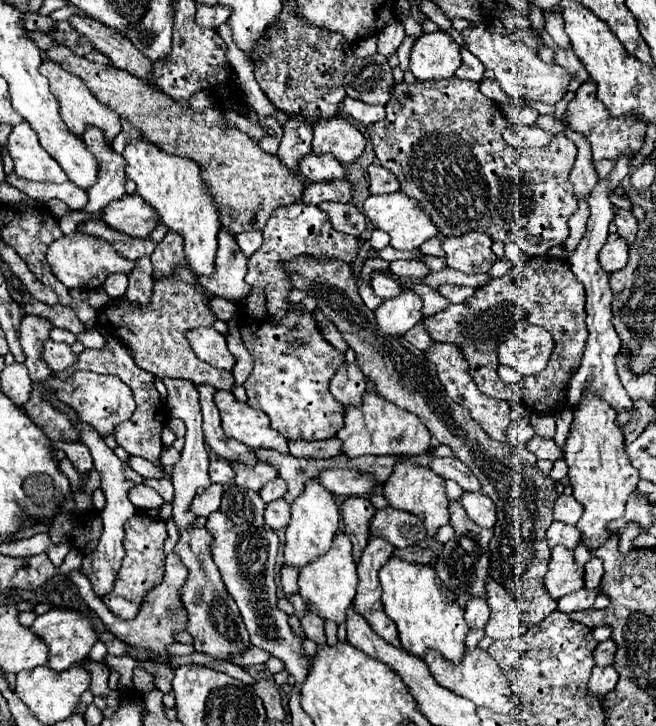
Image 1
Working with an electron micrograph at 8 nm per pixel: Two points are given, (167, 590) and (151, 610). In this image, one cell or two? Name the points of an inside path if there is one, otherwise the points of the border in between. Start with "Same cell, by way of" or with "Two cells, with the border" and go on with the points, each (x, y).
Same cell, by way of (159, 602)

